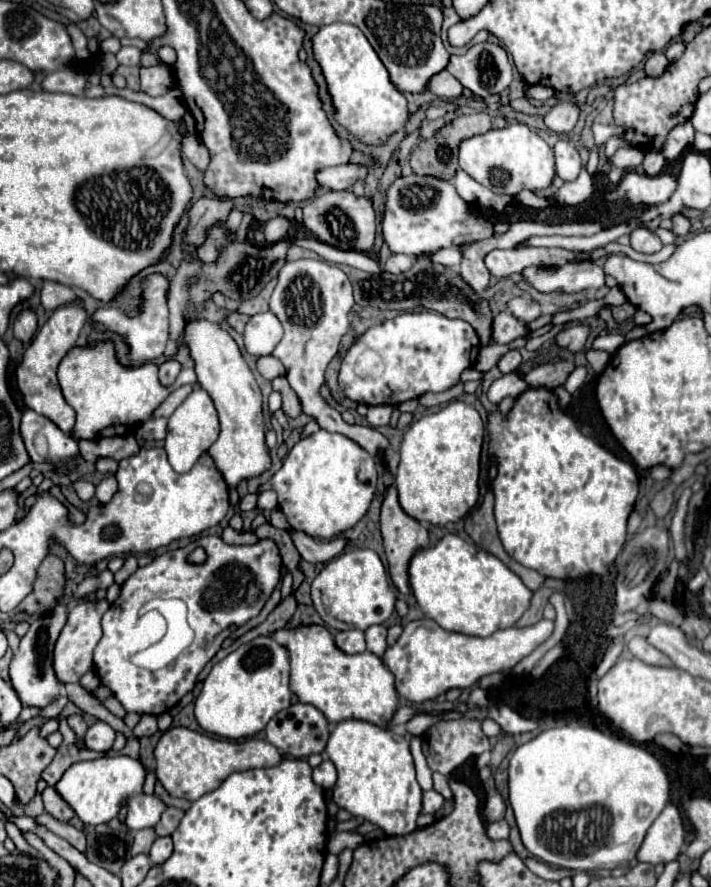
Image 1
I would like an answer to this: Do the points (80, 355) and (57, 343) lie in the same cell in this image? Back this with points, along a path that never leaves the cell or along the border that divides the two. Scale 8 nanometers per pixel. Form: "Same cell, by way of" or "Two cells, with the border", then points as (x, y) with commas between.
Two cells, with the border (72, 433), (76, 422), (76, 414), (63, 396), (63, 391), (59, 386), (57, 370), (67, 352), (76, 346)

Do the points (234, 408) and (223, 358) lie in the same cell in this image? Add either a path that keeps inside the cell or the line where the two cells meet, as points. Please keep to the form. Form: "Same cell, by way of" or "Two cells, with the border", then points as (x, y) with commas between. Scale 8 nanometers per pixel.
Same cell, by way of (223, 382)

